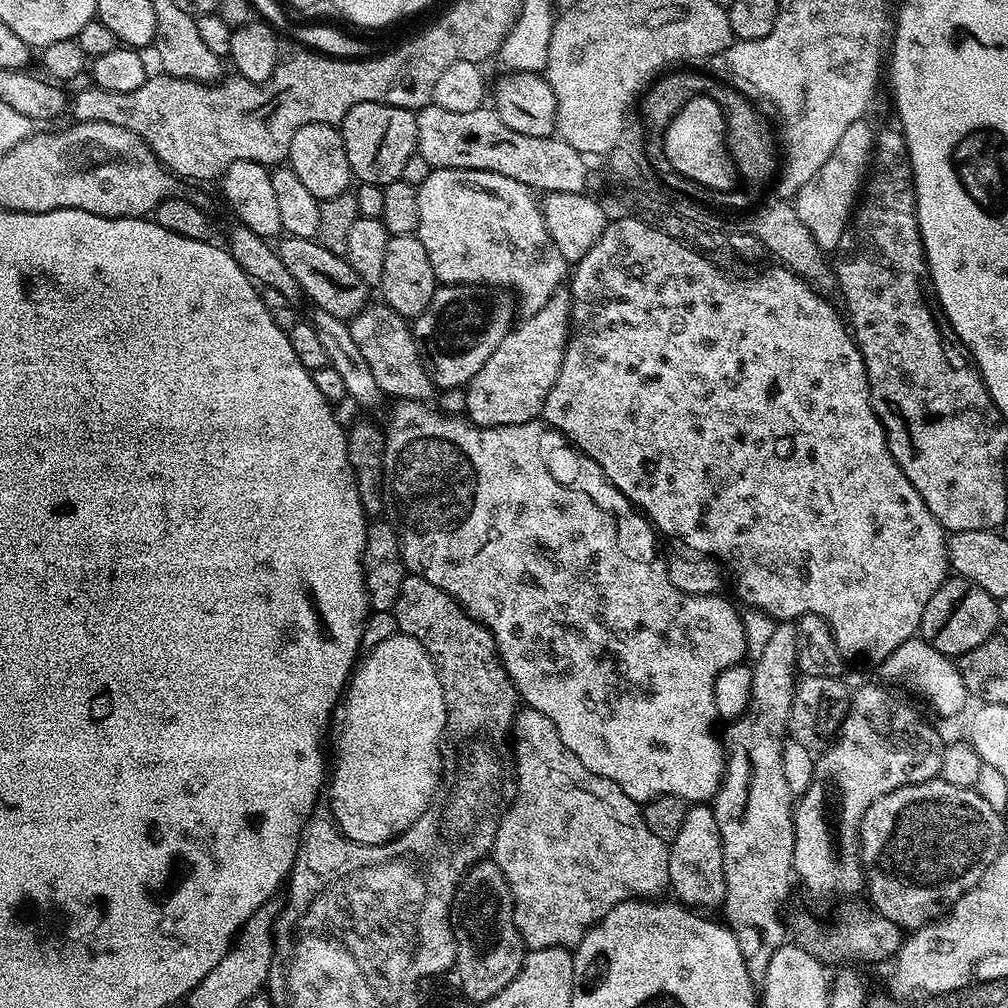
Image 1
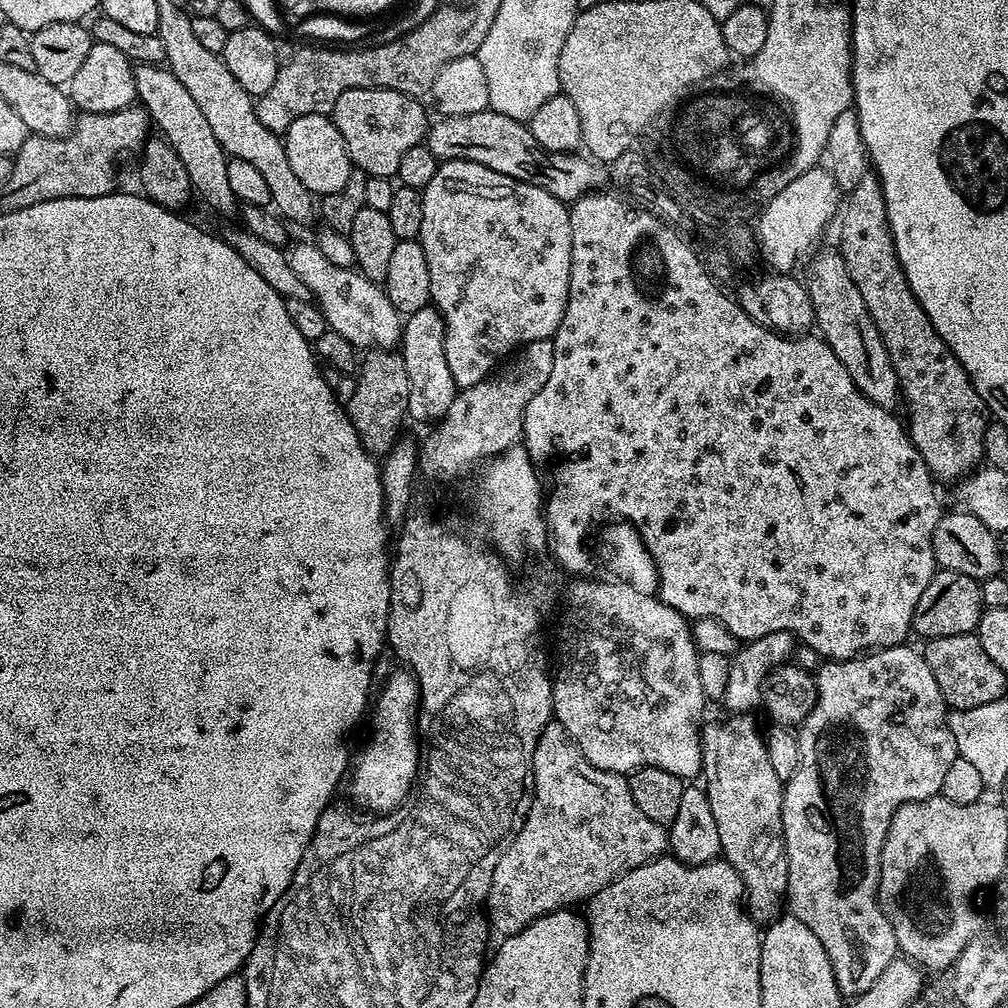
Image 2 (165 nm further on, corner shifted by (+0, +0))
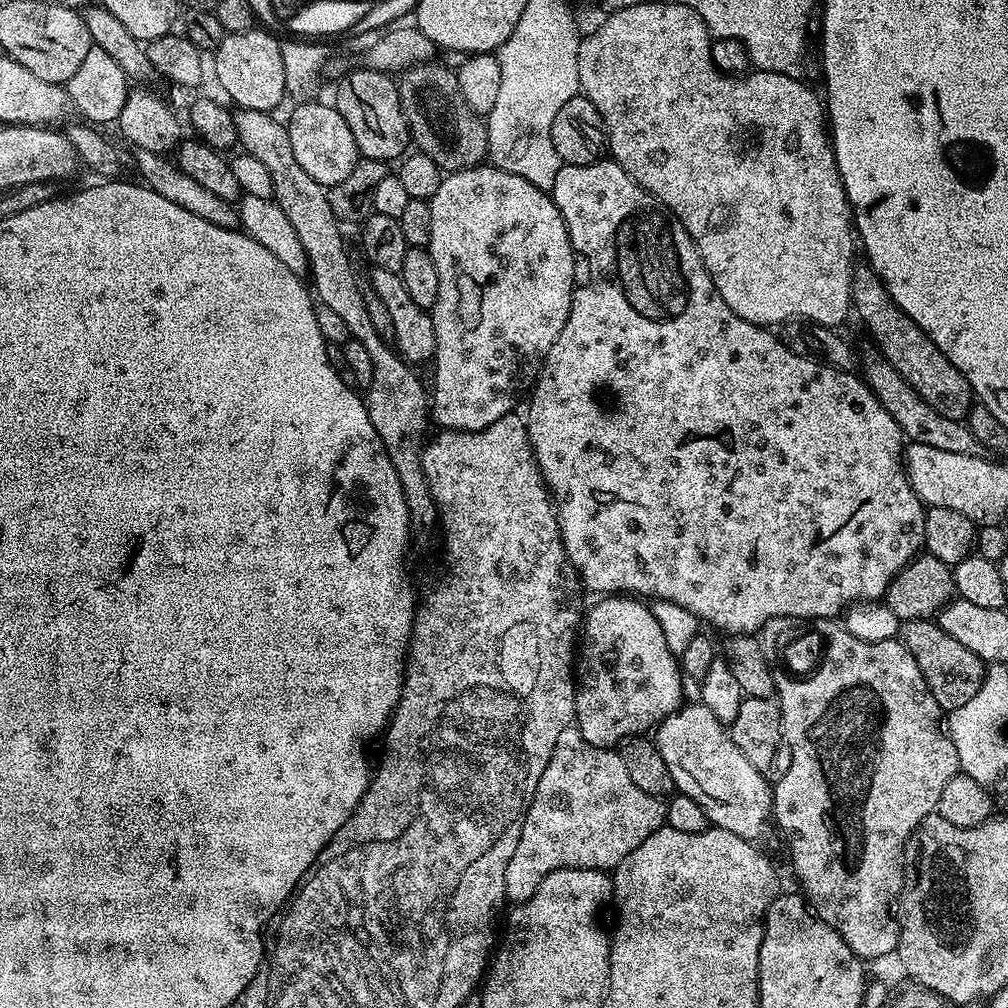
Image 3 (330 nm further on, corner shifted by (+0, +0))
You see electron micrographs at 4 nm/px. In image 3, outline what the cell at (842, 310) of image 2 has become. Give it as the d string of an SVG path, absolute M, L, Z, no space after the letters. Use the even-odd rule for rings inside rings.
M871 350L864 356L864 372L862 379L868 388L876 395L878 402L898 422L905 441L922 446L934 446L934 450L946 450L946 454L970 454L971 456L984 456L986 449L978 438L974 438L964 420L946 418L946 414L938 414L922 397L890 366L888 359L880 355L879 351Z

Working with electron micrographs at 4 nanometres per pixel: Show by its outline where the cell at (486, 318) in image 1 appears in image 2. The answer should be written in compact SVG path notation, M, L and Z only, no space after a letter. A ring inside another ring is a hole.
M429 306L417 312L407 313L398 351L406 362L406 378L410 378L408 416L412 420L425 422L443 420L454 402L458 389L454 382L454 374L450 374L450 366L446 366L444 317L435 307Z

